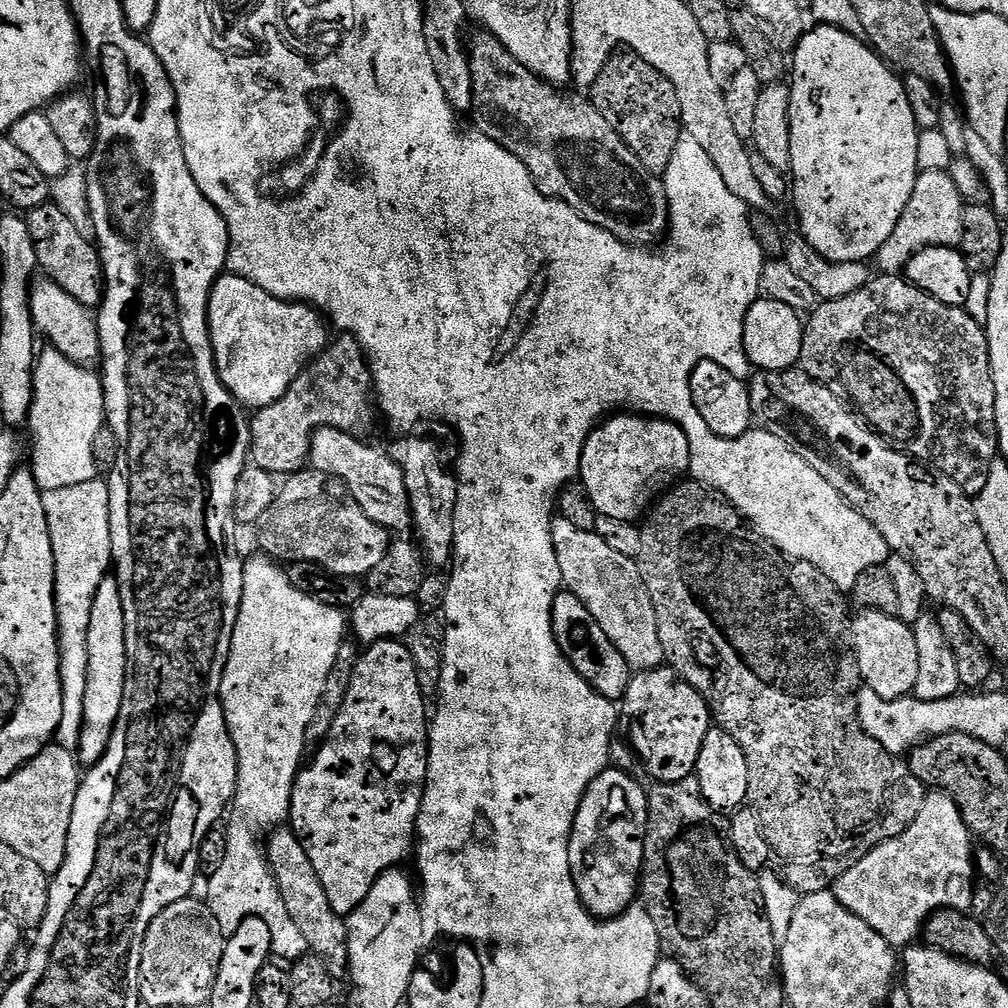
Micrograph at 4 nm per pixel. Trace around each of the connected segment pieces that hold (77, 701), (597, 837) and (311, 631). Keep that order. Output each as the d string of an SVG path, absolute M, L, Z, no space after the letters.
M97 478L81 482L78 486L62 486L60 490L44 493L46 522L50 526L50 542L54 550L56 571L56 636L60 639L60 681L62 682L62 722L58 722L55 743L63 748L79 749L82 734L82 706L86 706L86 666L90 654L86 650L86 634L90 634L90 610L94 607L94 594L109 575L112 563L110 542L110 490L108 481Z
M609 767L590 782L578 814L570 826L568 837L568 865L574 878L580 900L590 915L608 922L621 916L637 899L640 878L644 867L644 839L648 833L648 794L645 785L635 780L635 775Z
M259 555L244 560L242 602L220 687L226 726L236 751L238 778L236 795L230 805L232 821L226 824L226 859L222 866L218 866L220 876L214 874L207 877L206 900L216 900L216 912L220 912L220 916L228 916L228 920L240 920L240 916L252 908L252 915L260 916L266 926L270 926L272 956L281 961L288 960L284 962L295 962L308 952L308 943L306 938L302 938L298 926L294 926L294 918L286 914L286 902L282 902L282 894L268 865L262 841L266 834L289 819L292 787L296 784L296 776L305 759L304 744L309 743L310 718L314 718L314 710L318 710L326 678L330 678L330 666L334 666L338 650L346 642L346 616L339 607L324 605L316 601L314 596L304 593L298 596L298 590L288 581L285 569L275 559Z

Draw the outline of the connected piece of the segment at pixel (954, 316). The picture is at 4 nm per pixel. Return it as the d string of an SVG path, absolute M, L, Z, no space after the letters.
M877 275L862 290L854 290L854 294L846 294L846 298L825 300L817 303L816 307L811 309L804 324L799 367L803 372L821 382L837 380L848 391L849 397L847 396L847 399L855 405L859 415L881 436L899 445L909 457L927 462L935 471L943 472L954 482L963 484L969 493L975 494L982 490L982 486L988 477L988 471L992 469L992 462L998 456L996 407L994 406L996 395L994 394L994 378L990 370L988 333L985 325L979 324L974 318L970 318L970 314L964 308L955 308L946 302L938 302L938 298L926 294L921 288L916 288L913 284L908 283L907 279L901 278L899 275Z

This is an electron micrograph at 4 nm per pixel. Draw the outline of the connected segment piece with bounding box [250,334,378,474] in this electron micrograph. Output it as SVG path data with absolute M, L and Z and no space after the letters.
M337 335L298 374L298 378L294 378L278 402L270 402L270 406L259 409L251 417L251 463L271 474L299 472L309 463L310 442L318 429L337 428L351 436L368 438L376 424L376 416L378 420L378 412L374 407L372 368L368 365L364 348L353 336Z

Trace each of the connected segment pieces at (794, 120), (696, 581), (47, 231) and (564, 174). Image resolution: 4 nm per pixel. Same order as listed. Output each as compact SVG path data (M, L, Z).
M822 24L819 26L812 26L807 29L804 36L797 42L794 51L790 56L790 87L792 94L790 96L790 162L792 167L790 169L790 200L796 203L796 216L800 219L798 231L800 235L806 238L806 242L810 242L810 246L814 246L814 250L818 250L818 254L822 254L822 258L826 258L830 262L858 262L863 264L871 261L878 250L882 250L882 245L886 243L886 238L890 238L890 234L894 234L894 226L898 226L898 218L902 218L902 210L906 210L906 202L910 202L910 194L914 194L914 182L917 176L920 175L920 167L918 166L918 138L920 137L921 129L917 127L915 122L914 111L911 109L909 98L907 98L907 91L904 88L904 81L899 75L890 67L887 60L883 60L880 55L876 53L875 48L869 46L861 37L851 36L837 28L831 28L829 24Z
M688 478L667 489L647 513L640 533L642 534L642 550L638 557L640 573L656 607L658 638L662 638L662 650L667 667L673 668L684 681L694 686L694 690L698 690L698 694L702 694L712 714L715 727L726 730L732 735L734 742L742 746L742 754L746 754L748 771L747 803L762 822L766 842L771 846L773 853L777 857L781 856L784 862L831 857L834 852L832 847L835 844L842 843L851 832L858 831L863 824L871 825L880 816L884 801L888 798L889 788L898 776L897 761L884 749L882 742L866 734L856 713L856 695L861 690L862 681L850 631L849 601L845 593L834 582L830 582L830 578L826 578L826 574L822 574L818 566L810 566L810 562L785 556L772 543L757 534L756 529L746 523L744 517L723 494L706 487L698 480Z
M54 203L43 204L37 208L29 208L26 219L30 226L30 238L34 238L34 250L39 271L47 279L52 280L70 298L78 298L84 308L99 309L104 301L104 264L100 260L100 249L88 236L82 235L74 222L58 210Z
M483 30L477 33L473 40L471 37L466 48L472 75L471 111L476 112L475 131L484 135L486 140L498 142L500 148L510 150L510 154L517 156L524 171L530 174L530 178L534 178L542 194L569 204L579 216L584 216L591 224L597 224L602 230L614 234L614 238L623 244L655 245L667 233L670 223L663 179L657 173L646 170L642 162L638 162L634 150L622 142L615 123L595 108L591 99L567 96L557 85L549 84L522 66L522 62L512 57L506 46L494 38L494 34Z

